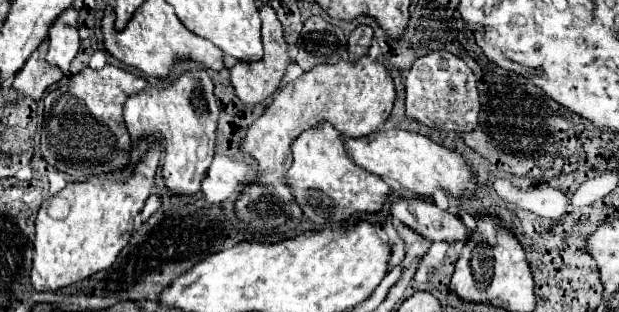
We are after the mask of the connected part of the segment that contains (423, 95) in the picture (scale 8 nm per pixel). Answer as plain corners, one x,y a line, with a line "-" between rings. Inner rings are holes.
448,51
418,57
406,75
406,115
432,129
472,131
478,127
478,89
472,69

